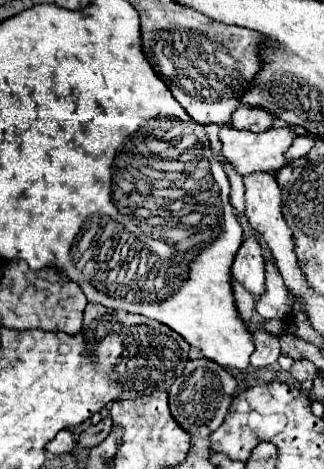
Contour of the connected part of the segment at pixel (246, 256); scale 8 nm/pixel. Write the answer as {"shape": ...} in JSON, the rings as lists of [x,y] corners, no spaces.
{"shape":[[[247,236],[235,254],[231,274],[241,282],[255,298],[265,290],[265,268],[263,268],[263,248],[257,236]]]}

